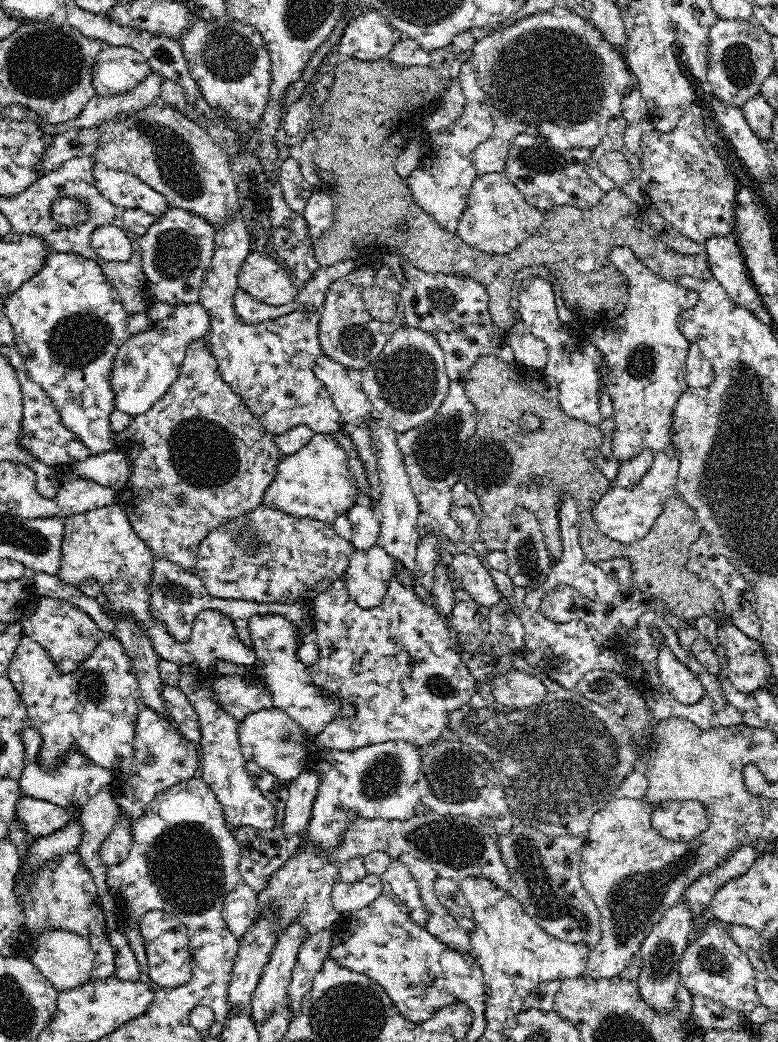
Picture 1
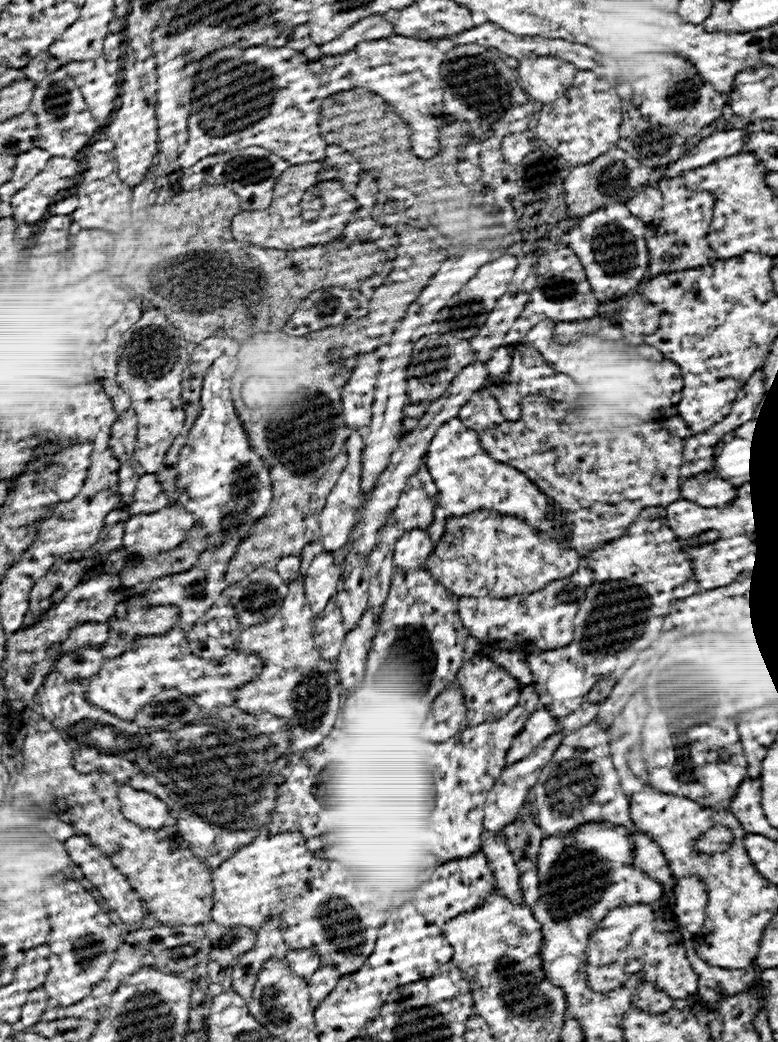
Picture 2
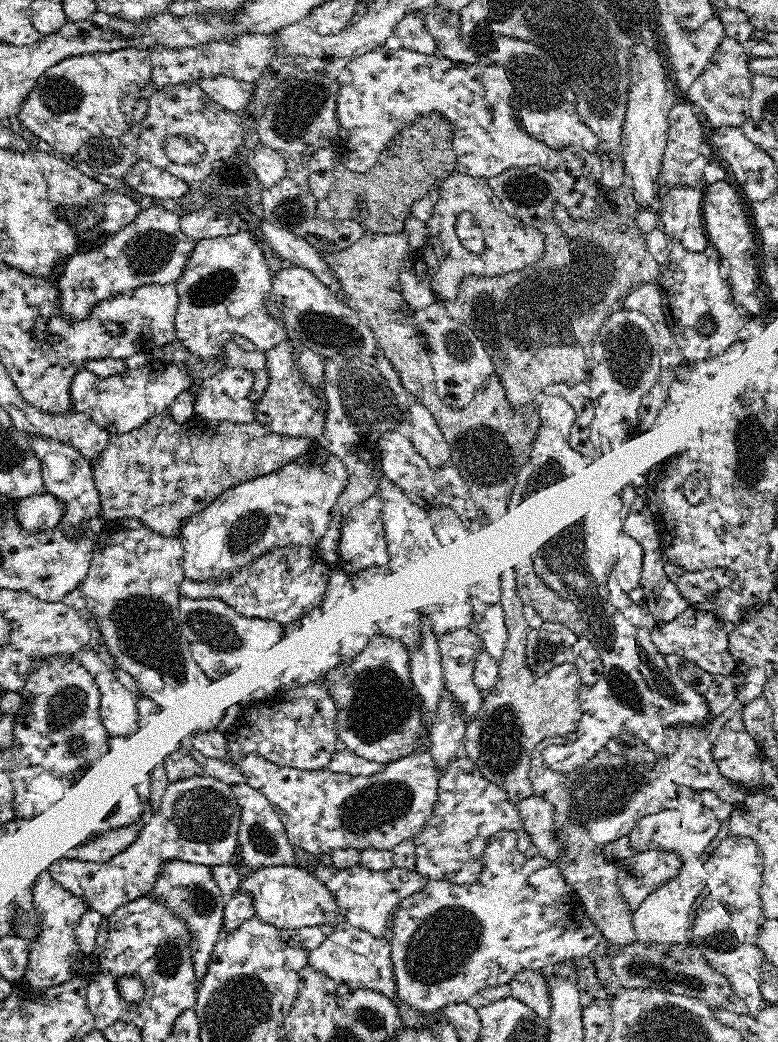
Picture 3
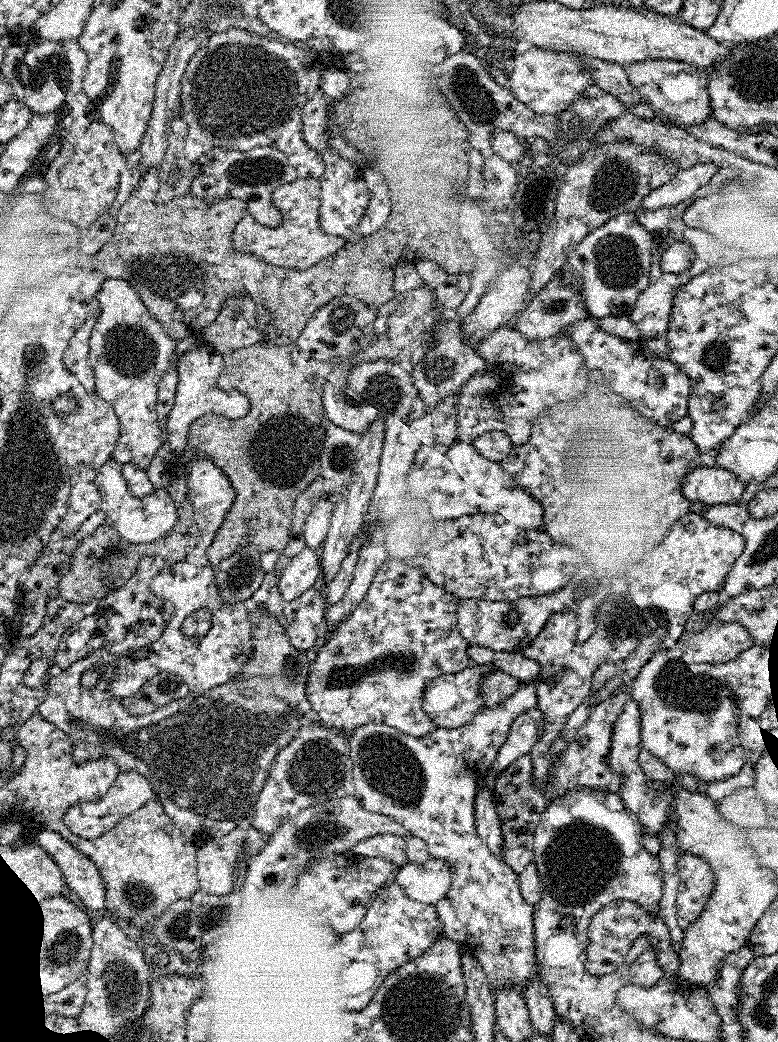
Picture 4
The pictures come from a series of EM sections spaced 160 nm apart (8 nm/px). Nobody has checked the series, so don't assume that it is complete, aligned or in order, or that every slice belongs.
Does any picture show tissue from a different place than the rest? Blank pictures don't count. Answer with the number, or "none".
none

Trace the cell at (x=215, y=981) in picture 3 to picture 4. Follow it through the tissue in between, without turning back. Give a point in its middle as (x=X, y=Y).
(x=428, y=784)

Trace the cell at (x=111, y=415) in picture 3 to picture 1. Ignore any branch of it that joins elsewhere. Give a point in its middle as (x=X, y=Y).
(x=145, y=368)

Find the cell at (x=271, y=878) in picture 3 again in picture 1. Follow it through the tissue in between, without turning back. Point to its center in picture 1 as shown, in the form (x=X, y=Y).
(x=347, y=897)

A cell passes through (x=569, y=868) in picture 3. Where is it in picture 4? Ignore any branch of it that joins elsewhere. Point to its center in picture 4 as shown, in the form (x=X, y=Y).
(x=208, y=755)

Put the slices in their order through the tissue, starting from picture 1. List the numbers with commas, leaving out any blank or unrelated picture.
1, 4, 2, 3

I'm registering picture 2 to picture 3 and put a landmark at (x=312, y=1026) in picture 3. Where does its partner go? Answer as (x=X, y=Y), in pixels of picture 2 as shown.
(x=456, y=1023)

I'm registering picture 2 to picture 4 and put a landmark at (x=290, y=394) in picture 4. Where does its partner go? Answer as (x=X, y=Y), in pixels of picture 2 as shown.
(x=300, y=377)

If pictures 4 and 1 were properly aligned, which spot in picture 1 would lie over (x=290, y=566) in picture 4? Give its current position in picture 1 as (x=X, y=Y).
(x=478, y=574)

